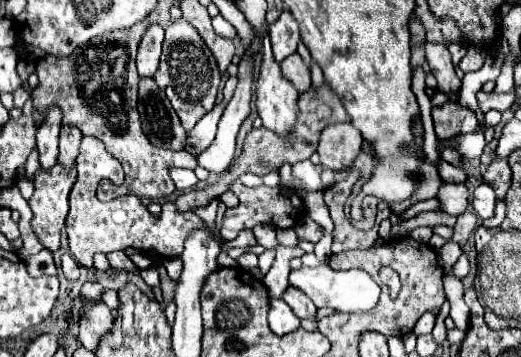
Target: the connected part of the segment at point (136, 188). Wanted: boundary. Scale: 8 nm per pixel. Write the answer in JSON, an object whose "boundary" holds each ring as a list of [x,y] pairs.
{"boundary":[[[147,16],[143,22],[135,24],[127,30],[113,30],[103,36],[97,36],[91,44],[91,48],[85,48],[87,52],[93,50],[93,54],[71,54],[67,58],[55,58],[45,56],[37,64],[37,76],[39,86],[31,92],[33,110],[41,114],[41,118],[47,118],[47,106],[59,106],[63,110],[63,122],[69,126],[77,126],[83,136],[95,136],[99,138],[109,154],[117,158],[123,164],[125,170],[125,182],[121,186],[115,186],[113,182],[101,182],[99,184],[99,200],[113,200],[113,196],[123,194],[135,194],[135,196],[147,196],[147,198],[163,198],[175,192],[175,184],[169,178],[167,170],[171,166],[179,168],[197,168],[197,160],[181,150],[161,150],[155,148],[147,136],[141,130],[141,120],[137,112],[137,68],[135,68],[135,56],[139,38],[143,38],[147,26],[151,26],[153,18]]]}

